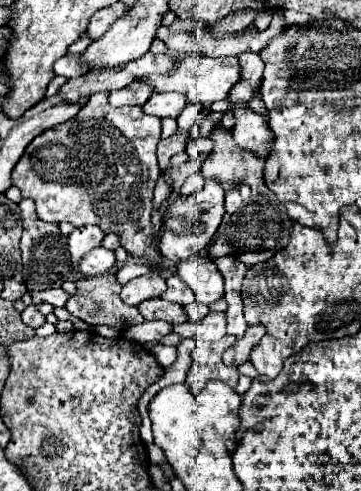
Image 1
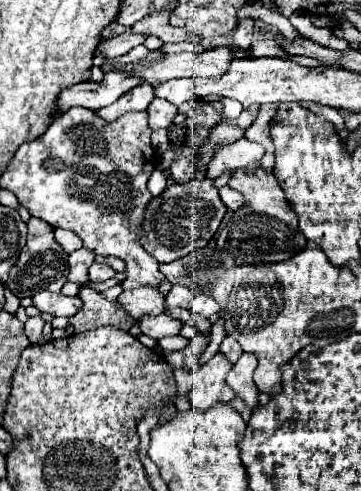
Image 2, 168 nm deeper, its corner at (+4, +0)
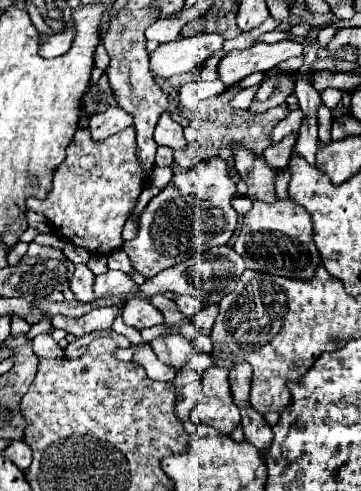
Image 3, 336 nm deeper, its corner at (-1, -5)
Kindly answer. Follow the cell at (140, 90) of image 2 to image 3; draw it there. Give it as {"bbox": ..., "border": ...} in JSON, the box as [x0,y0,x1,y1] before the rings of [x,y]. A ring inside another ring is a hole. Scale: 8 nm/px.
{"bbox":[89,107,131,143],"border":[[[109,107],[105,113],[93,115],[89,119],[89,131],[91,131],[91,139],[95,139],[95,143],[105,141],[107,137],[115,135],[117,131],[123,131],[127,127],[131,127],[131,115],[127,115],[127,111],[123,111],[121,107]]]}

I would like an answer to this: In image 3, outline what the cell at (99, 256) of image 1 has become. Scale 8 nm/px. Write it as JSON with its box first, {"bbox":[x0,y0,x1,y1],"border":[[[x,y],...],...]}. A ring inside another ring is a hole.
{"bbox":[95,271,139,299],"border":[[[107,271],[105,275],[95,277],[95,295],[97,299],[103,299],[107,295],[117,295],[117,293],[131,293],[135,295],[139,291],[137,283],[127,277],[123,271]]]}

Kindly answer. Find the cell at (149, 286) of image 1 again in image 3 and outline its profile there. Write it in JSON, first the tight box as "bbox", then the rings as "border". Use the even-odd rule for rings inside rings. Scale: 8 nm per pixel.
{"bbox":[121,299,163,331],"border":[[[149,299],[127,301],[121,311],[121,317],[123,317],[123,323],[127,323],[129,327],[133,327],[137,331],[163,323],[163,315],[159,315],[159,311],[155,311],[155,307],[151,305]]]}

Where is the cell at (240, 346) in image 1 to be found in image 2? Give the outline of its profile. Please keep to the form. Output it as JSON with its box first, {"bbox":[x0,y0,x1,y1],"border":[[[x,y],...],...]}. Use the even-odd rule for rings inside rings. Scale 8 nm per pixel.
{"bbox":[226,352,258,408],"border":[[[244,352],[244,354],[240,356],[240,360],[232,366],[232,370],[228,372],[228,378],[226,378],[228,386],[230,386],[240,398],[244,398],[250,408],[258,406],[258,400],[256,400],[258,388],[256,388],[256,384],[254,384],[254,380],[252,380],[252,374],[254,374],[256,366],[258,366],[256,356],[250,354],[250,352]]]}

